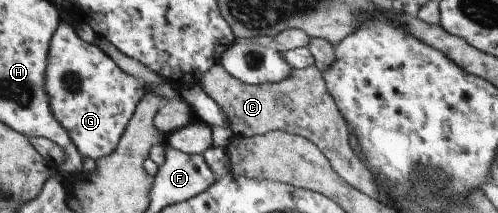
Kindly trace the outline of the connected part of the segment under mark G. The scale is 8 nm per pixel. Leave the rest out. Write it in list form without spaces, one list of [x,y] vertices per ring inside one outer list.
[[[68,18],[60,19],[49,41],[44,89],[52,115],[67,131],[71,145],[82,159],[96,161],[112,152],[120,141],[126,124],[144,96],[143,86],[117,68],[93,43],[80,40],[73,26]]]

